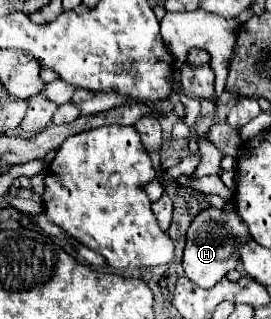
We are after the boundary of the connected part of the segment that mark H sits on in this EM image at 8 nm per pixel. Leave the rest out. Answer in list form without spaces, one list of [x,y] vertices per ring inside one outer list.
[[[207,205],[199,211],[199,215],[193,217],[187,229],[187,243],[183,251],[185,275],[203,289],[215,287],[215,283],[219,283],[231,269],[239,265],[239,243],[247,243],[247,239],[251,239],[251,235],[235,209],[227,213],[225,209]]]

